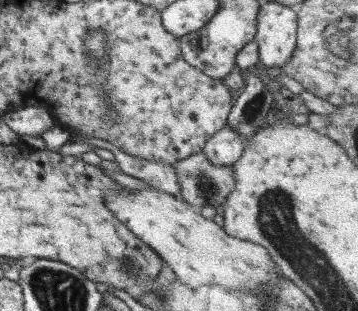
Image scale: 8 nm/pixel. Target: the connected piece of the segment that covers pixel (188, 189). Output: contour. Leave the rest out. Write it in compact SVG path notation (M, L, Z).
M202 150L172 165L181 198L198 211L205 205L219 208L233 189L231 166L215 166Z

